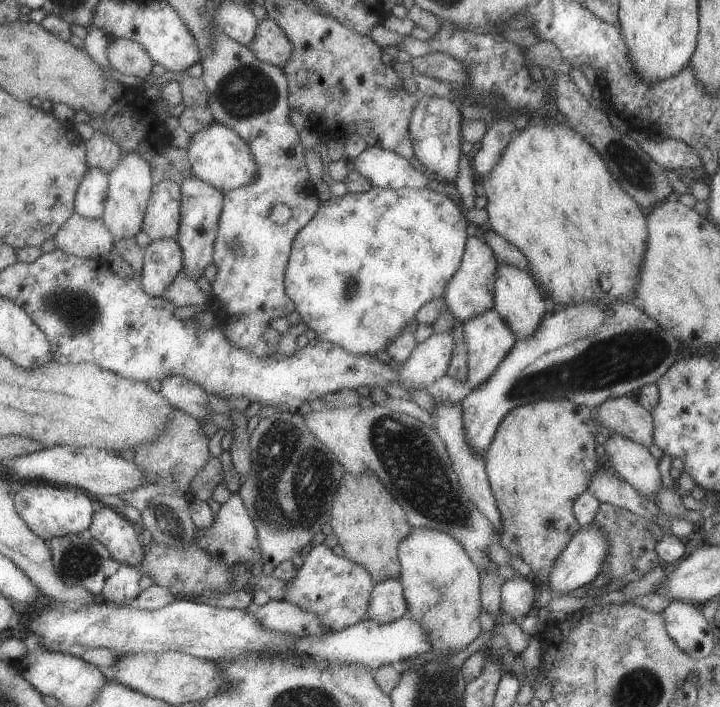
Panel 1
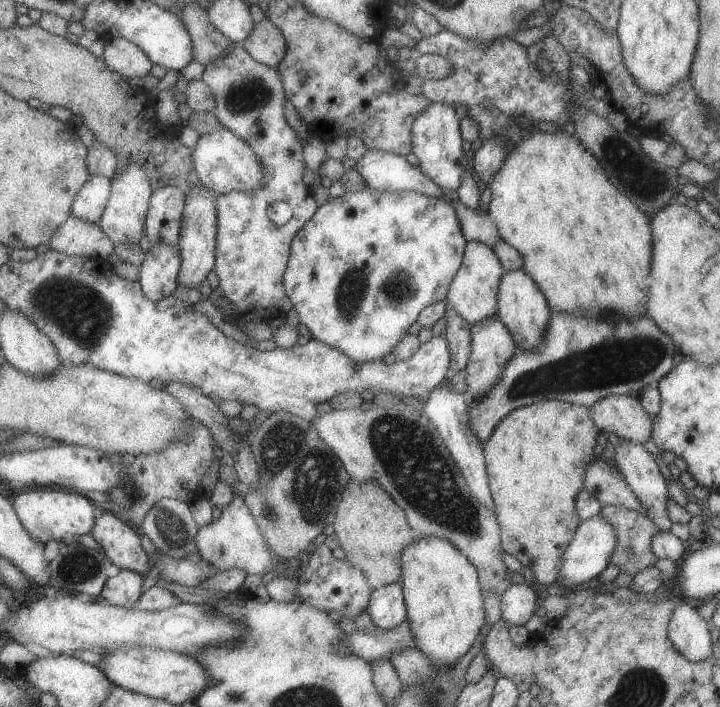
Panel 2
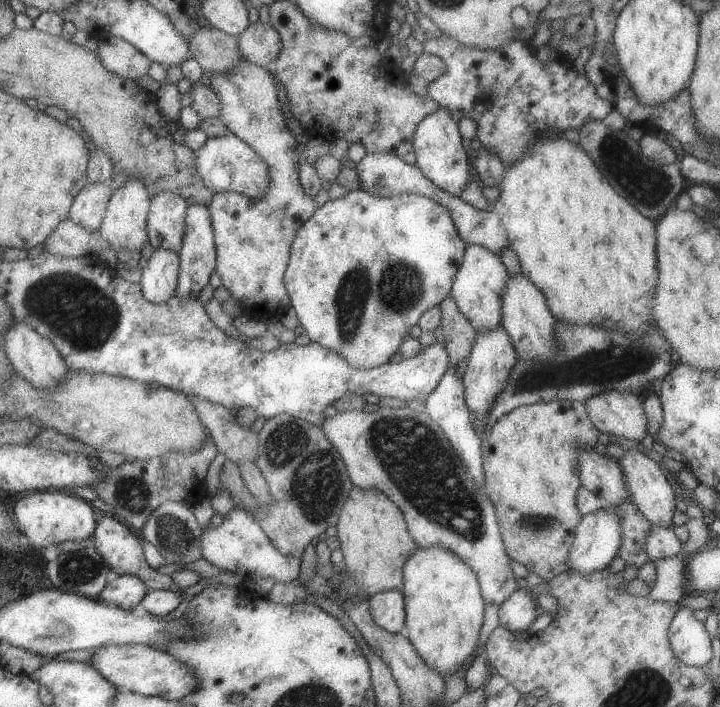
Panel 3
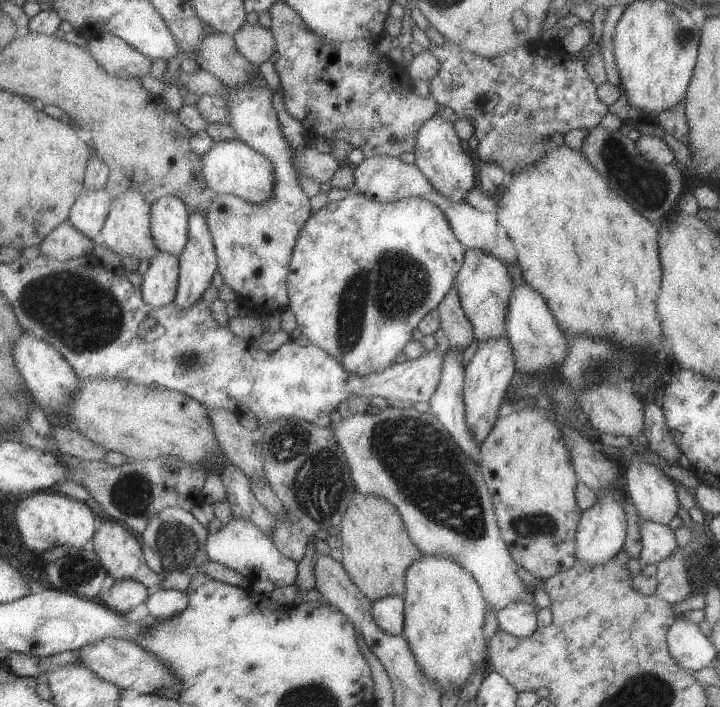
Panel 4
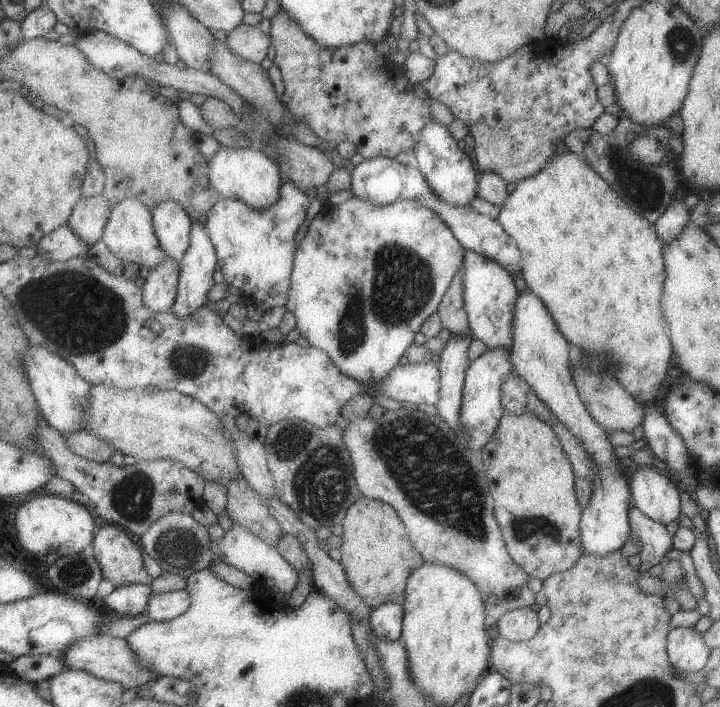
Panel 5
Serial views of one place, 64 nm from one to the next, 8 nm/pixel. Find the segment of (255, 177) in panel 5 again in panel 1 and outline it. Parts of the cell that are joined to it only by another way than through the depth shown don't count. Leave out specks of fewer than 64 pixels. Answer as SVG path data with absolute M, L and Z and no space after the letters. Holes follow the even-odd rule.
M211 122L201 132L191 134L189 146L185 150L187 150L189 168L191 168L193 176L197 180L217 188L223 194L237 188L237 186L249 186L253 182L255 162L249 152L249 146L231 128L225 128L221 124Z

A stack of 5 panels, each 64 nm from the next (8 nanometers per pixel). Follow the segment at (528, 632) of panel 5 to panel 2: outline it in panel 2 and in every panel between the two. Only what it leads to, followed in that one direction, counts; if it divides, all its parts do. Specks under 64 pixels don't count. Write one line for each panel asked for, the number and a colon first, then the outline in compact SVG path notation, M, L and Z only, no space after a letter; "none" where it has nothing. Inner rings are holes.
2: M511 584L501 596L501 620L505 620L507 626L525 626L525 622L537 612L537 604L535 586Z
3: M517 590L499 606L499 626L505 626L509 632L529 632L531 622L535 620L535 596L529 590Z
4: M525 602L509 604L505 610L495 614L499 620L499 632L507 632L517 640L525 640L537 630L535 614L537 610L531 604Z

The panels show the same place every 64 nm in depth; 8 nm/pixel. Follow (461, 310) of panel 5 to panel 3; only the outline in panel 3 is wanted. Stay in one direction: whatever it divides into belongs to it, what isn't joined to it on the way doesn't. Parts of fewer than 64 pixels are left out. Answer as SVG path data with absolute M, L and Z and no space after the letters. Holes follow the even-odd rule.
M447 296L441 304L441 328L445 336L445 350L449 354L449 364L457 366L463 358L469 356L475 344L475 326L459 312L455 300Z

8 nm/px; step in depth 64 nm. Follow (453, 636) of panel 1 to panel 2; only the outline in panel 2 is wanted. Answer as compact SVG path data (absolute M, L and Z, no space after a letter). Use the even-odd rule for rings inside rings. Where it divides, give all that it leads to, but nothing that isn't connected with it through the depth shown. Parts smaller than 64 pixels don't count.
M419 536L401 552L401 574L407 622L413 630L415 648L437 668L453 666L469 650L485 624L483 590L477 570L451 542Z

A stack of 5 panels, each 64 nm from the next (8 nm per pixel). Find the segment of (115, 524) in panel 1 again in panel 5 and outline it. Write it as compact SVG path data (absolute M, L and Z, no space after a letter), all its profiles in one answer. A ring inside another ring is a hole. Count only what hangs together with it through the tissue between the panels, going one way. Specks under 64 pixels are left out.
M107 524L97 532L91 544L103 580L109 580L115 588L131 584L149 586L153 582L143 568L143 552L129 540L125 530Z

